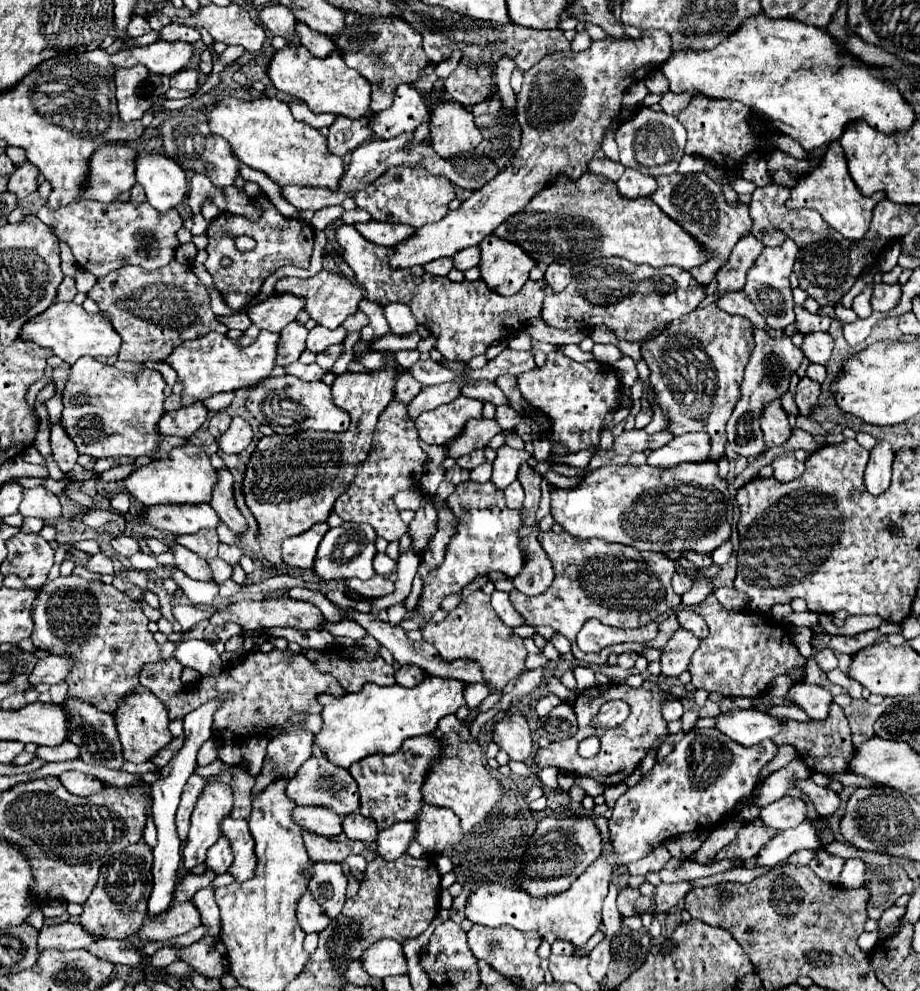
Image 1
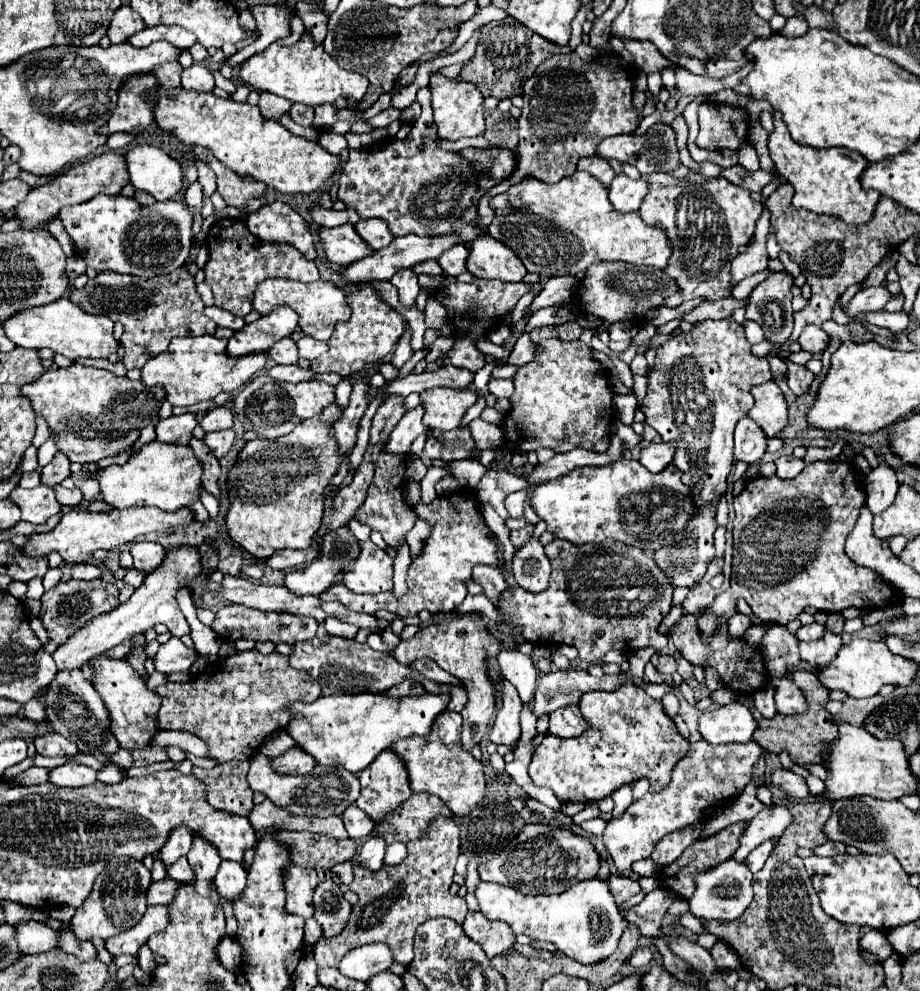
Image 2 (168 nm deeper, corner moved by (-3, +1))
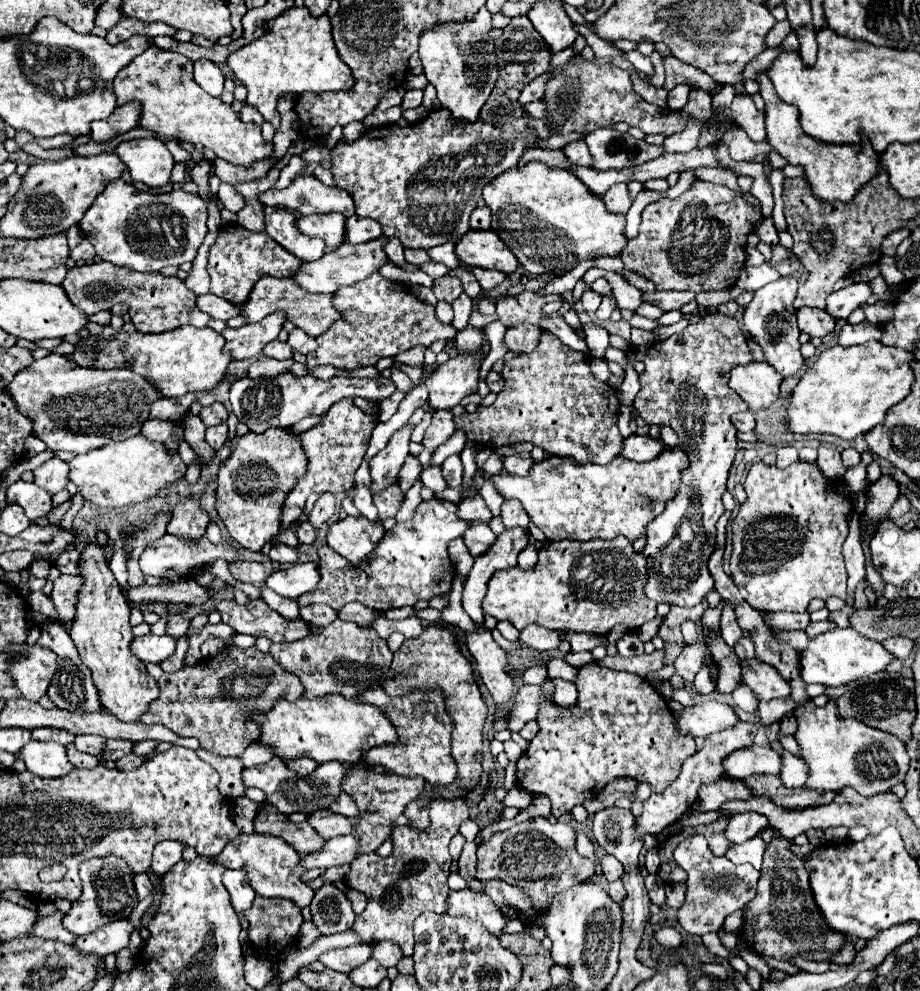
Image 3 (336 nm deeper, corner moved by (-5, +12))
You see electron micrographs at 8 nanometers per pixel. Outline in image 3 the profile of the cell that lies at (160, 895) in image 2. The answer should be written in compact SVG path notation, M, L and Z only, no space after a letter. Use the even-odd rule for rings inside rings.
M141 872L141 874L135 876L135 890L139 894L139 900L143 900L143 898L147 898L151 894L153 884L151 884L151 880L149 880L149 876L145 872Z

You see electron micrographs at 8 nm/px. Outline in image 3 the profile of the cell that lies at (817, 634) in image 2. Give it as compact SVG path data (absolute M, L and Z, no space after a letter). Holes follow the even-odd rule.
M773 612L773 614L767 614L765 622L773 628L779 628L779 630L805 630L809 626L811 618L807 612L801 612L801 614Z

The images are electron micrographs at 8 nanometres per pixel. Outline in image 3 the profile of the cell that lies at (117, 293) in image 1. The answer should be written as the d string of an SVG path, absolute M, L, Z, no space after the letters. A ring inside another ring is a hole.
M93 262L93 264L81 264L75 266L67 272L67 278L61 284L67 292L67 296L73 300L73 304L77 304L85 314L97 314L99 310L107 310L107 306L111 304L127 304L129 306L129 316L131 316L131 324L135 326L137 332L143 334L159 334L159 332L167 332L167 330L175 330L177 326L183 324L191 324L191 326L207 326L211 316L205 316L205 312L201 312L195 306L197 294L191 292L185 286L185 280L177 278L177 276L163 276L163 274L155 274L155 272L133 272L131 268L113 268L113 264L109 262Z

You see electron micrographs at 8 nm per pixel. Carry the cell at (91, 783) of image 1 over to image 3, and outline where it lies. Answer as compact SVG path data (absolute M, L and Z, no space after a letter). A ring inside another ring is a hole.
M31 740L15 756L25 760L29 772L43 778L59 778L75 770L75 766L69 762L65 754L65 746L55 744L55 742Z

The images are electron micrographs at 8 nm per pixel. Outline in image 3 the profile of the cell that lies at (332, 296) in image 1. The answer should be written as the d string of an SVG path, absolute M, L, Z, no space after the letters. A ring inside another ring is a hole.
M273 276L261 278L253 286L253 292L249 294L249 302L245 302L241 306L241 314L247 316L247 322L259 322L265 316L269 316L273 312L279 312L279 310L287 314L289 322L293 322L297 328L305 330L311 336L323 334L339 318L339 312L333 306L333 296L331 294L305 292L305 288L301 288L293 278L285 278L285 280L277 280Z

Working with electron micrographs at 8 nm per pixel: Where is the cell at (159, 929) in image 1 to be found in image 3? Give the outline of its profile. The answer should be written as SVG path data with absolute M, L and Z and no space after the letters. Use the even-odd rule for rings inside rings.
M117 920L113 924L105 924L105 928L99 928L97 932L91 932L89 936L79 936L73 946L79 948L83 954L105 958L111 952L117 954L119 950L127 948L133 930L135 928L129 920Z

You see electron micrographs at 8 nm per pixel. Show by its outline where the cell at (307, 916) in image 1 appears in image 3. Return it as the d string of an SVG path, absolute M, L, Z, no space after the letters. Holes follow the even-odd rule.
M239 834L235 840L231 840L225 850L221 854L215 856L217 864L225 866L225 868L243 868L249 876L249 882L253 886L253 890L261 896L267 898L287 898L291 902L295 902L299 908L305 908L311 904L313 900L313 890L307 882L301 880L303 872L301 872L301 856L289 846L285 844L285 840L275 838L275 836L265 836L265 834Z

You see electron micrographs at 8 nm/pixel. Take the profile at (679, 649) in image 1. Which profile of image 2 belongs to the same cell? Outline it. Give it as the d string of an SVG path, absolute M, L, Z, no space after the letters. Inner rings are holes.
M661 655L659 657L659 663L657 663L657 671L659 673L675 673L677 671L677 663L675 663L675 659L673 657L669 657L669 655Z

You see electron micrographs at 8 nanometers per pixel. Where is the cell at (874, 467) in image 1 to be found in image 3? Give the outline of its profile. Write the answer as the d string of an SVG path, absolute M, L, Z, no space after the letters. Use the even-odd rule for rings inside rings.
M881 476L877 482L873 482L867 492L867 508L865 508L867 520L875 524L885 520L899 492L901 492L899 484L893 480L893 476Z

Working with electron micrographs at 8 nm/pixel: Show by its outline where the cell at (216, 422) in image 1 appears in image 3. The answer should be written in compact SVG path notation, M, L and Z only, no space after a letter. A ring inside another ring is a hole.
M213 402L211 406L202 408L201 420L206 427L215 426L217 424L226 423L228 419L227 408L221 404L221 402Z

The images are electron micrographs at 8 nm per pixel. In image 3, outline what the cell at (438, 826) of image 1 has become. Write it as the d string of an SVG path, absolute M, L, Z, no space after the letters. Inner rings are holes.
M351 766L347 770L347 776L345 776L341 788L351 798L355 798L355 802L361 810L361 820L357 824L357 838L361 840L359 852L375 852L391 836L397 816L401 816L405 812L409 802L413 802L425 794L425 784L427 782L421 776L405 778L405 776L397 776L397 774L371 772L369 768L357 768L357 766Z

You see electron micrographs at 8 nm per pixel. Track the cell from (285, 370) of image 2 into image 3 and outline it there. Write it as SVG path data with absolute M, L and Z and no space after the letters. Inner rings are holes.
M259 356L251 366L247 376L249 378L259 378L259 376L277 376L281 372L289 372L293 360L273 360L267 356Z

